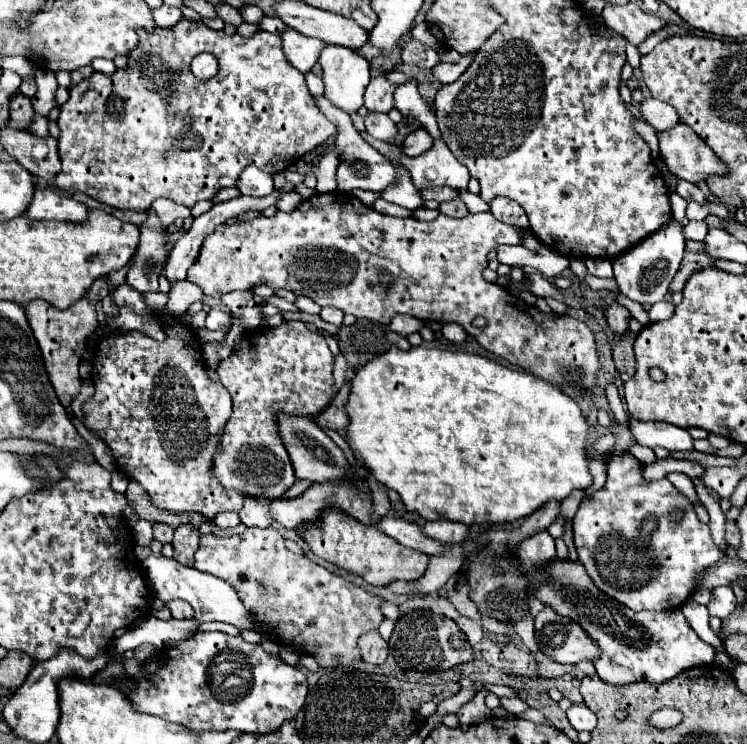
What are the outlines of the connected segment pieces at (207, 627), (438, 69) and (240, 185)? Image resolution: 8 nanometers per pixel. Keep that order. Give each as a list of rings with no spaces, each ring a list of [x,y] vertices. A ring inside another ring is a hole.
[[[203,622],[200,623],[198,631],[208,632],[208,631],[221,631],[232,636],[239,636],[240,630],[235,626],[223,622]]]
[[[463,55],[459,63],[439,63],[439,65],[435,65],[435,67],[431,69],[431,73],[435,75],[435,79],[437,79],[439,83],[447,85],[447,83],[457,81],[457,79],[461,77],[461,73],[469,67],[471,61],[473,61],[473,55]]]
[[[249,165],[239,181],[237,181],[237,189],[241,191],[241,195],[255,195],[255,197],[263,197],[269,195],[275,187],[273,187],[273,175]]]

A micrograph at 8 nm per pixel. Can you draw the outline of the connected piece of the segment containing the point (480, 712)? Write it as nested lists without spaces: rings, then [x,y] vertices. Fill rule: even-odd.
[[[482,689],[469,703],[465,703],[465,705],[457,711],[459,723],[471,723],[471,725],[473,725],[473,723],[480,723],[492,717],[492,711],[485,705],[487,693],[488,691],[486,689]]]

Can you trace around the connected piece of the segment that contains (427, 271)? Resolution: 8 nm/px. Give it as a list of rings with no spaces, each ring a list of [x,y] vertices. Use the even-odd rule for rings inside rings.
[[[327,193],[327,195],[315,195],[311,199],[305,199],[297,209],[293,209],[291,213],[281,213],[277,211],[275,217],[267,219],[267,217],[257,217],[253,221],[247,221],[247,223],[225,223],[225,225],[217,225],[215,231],[205,237],[203,241],[203,247],[201,247],[201,253],[197,257],[197,261],[193,263],[193,267],[187,271],[187,281],[195,283],[197,287],[203,289],[205,295],[209,297],[221,297],[223,293],[229,293],[229,291],[245,291],[245,289],[251,289],[255,285],[269,285],[269,287],[283,287],[283,289],[289,289],[293,291],[295,295],[305,295],[305,297],[311,297],[315,303],[319,303],[321,307],[325,305],[331,305],[331,307],[337,307],[341,309],[343,313],[351,313],[355,317],[365,317],[365,319],[371,319],[371,321],[379,321],[379,323],[389,323],[393,315],[397,313],[407,313],[407,315],[413,315],[413,317],[419,317],[421,321],[451,321],[451,323],[459,323],[469,335],[473,335],[477,339],[477,343],[481,347],[485,347],[489,353],[497,355],[497,357],[503,357],[505,361],[509,361],[511,365],[515,367],[521,367],[525,371],[531,371],[533,375],[549,381],[549,383],[557,383],[557,385],[579,385],[587,391],[591,391],[595,385],[597,385],[597,371],[599,371],[599,359],[597,359],[597,349],[595,349],[595,337],[591,333],[591,329],[579,321],[579,319],[573,319],[569,315],[557,315],[557,313],[543,313],[539,311],[537,307],[533,305],[527,305],[523,303],[519,297],[515,297],[513,293],[509,293],[505,287],[497,285],[497,283],[487,283],[483,277],[481,277],[481,271],[487,267],[487,255],[491,249],[497,249],[500,245],[523,245],[523,229],[517,229],[513,225],[505,225],[501,221],[497,221],[493,217],[493,213],[477,213],[477,215],[467,215],[463,219],[453,219],[453,217],[447,217],[447,215],[439,215],[435,221],[431,223],[425,223],[425,221],[417,221],[413,217],[409,219],[399,219],[399,217],[391,217],[391,215],[383,215],[383,213],[377,213],[375,209],[363,205],[357,197],[349,195],[349,193]],[[377,267],[381,269],[387,269],[393,277],[393,285],[389,289],[381,289],[377,287]],[[475,317],[485,317],[487,319],[487,325],[483,329],[477,329],[471,325],[471,321]]]

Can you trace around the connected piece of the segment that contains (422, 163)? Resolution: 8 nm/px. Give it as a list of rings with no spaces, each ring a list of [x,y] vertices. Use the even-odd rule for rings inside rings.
[[[435,139],[433,147],[423,155],[413,159],[403,157],[401,161],[407,167],[417,189],[443,185],[453,189],[467,189],[469,171],[453,157],[443,139]]]

